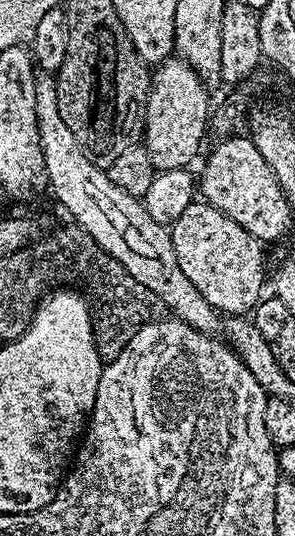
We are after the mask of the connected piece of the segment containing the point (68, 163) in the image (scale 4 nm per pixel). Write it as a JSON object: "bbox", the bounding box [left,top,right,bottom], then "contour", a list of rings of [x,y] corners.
{"bbox":[35,74,221,333],"contour":[[[40,74],[35,80],[35,92],[37,93],[37,133],[41,137],[41,153],[45,157],[50,194],[55,194],[56,201],[72,215],[70,218],[79,225],[80,229],[84,230],[105,253],[119,261],[129,273],[133,273],[133,277],[137,277],[137,281],[141,281],[145,289],[153,289],[153,293],[157,293],[157,297],[161,297],[163,303],[171,303],[180,315],[186,316],[193,323],[198,323],[199,327],[203,327],[208,333],[218,332],[218,327],[219,330],[221,327],[220,316],[215,308],[209,305],[209,301],[205,301],[205,297],[201,297],[201,293],[193,289],[193,281],[189,281],[189,277],[181,273],[181,265],[177,265],[177,253],[173,253],[170,230],[153,221],[153,217],[149,217],[142,199],[129,197],[125,189],[117,189],[117,185],[109,181],[106,170],[98,167],[85,153],[85,149],[77,145],[77,137],[73,137],[69,125],[65,125],[65,117],[61,117],[61,109],[57,109],[55,75]]]}

